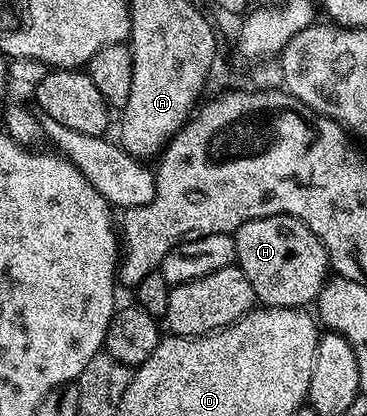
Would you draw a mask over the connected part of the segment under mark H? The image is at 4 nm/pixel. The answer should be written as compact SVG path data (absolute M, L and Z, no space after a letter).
M269 216L244 222L233 233L237 267L252 282L255 297L267 308L305 309L317 301L328 279L326 247L296 218Z

